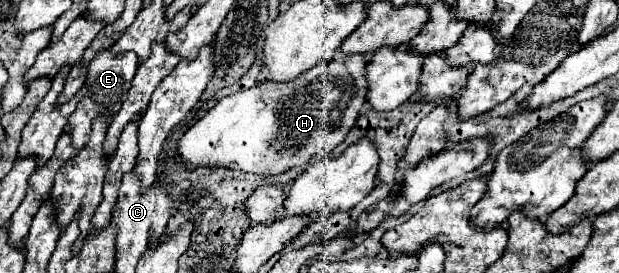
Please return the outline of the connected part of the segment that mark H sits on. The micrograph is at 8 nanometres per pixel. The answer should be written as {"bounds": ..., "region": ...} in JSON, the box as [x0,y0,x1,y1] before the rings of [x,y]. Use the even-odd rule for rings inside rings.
{"bounds":[176,54,368,176],"region":[[[348,54],[338,60],[326,60],[316,68],[304,72],[296,80],[290,82],[274,82],[264,80],[248,90],[240,90],[236,94],[224,96],[218,100],[214,108],[210,108],[204,118],[200,118],[182,138],[176,150],[176,156],[186,168],[194,166],[228,166],[238,168],[242,172],[266,174],[274,176],[286,172],[288,168],[302,166],[312,156],[330,156],[332,150],[344,140],[346,132],[352,128],[354,120],[360,114],[362,104],[368,94],[366,80],[366,56],[364,54]]]}

